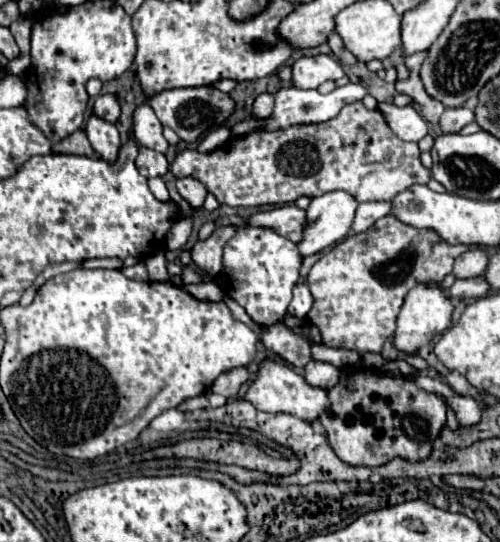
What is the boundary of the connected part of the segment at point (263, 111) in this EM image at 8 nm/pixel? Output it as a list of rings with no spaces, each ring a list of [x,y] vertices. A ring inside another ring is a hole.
[[[262,93],[256,97],[252,113],[256,117],[268,117],[268,115],[272,115],[272,109],[274,109],[274,97],[270,93]]]

